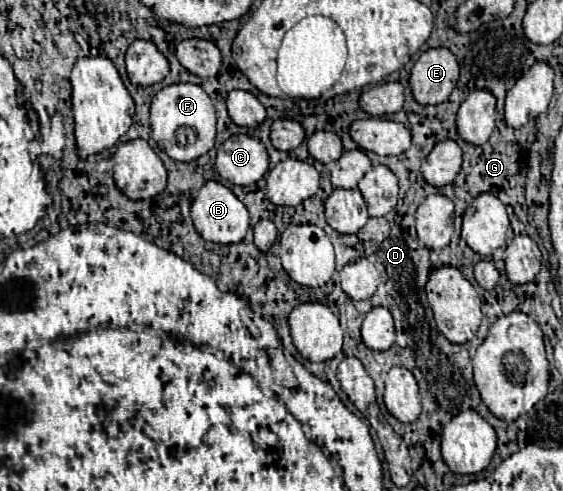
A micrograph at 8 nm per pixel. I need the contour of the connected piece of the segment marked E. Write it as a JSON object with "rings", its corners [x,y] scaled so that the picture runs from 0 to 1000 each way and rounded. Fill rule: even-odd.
{"rings":[[[758,100],[730,141],[730,193],[748,214],[780,214],[798,202],[815,161],[815,132],[798,100]]]}

